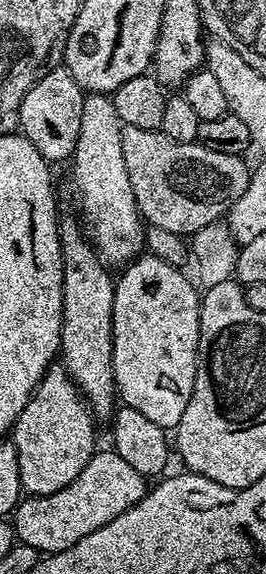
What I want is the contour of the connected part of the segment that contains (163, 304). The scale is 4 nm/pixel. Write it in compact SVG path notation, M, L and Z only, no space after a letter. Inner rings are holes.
M139 255L117 274L112 303L112 367L117 396L125 408L140 411L167 431L177 430L180 415L192 399L198 366L200 293L182 272L164 259Z

